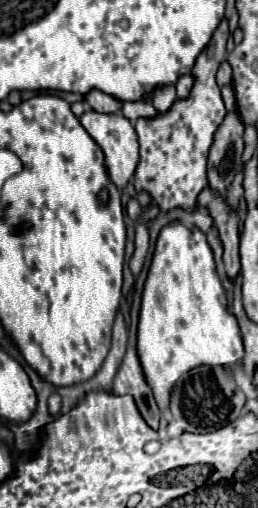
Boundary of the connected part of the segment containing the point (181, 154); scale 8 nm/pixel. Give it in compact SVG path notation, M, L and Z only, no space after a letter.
M223 18L221 24L217 26L211 42L205 46L205 50L199 54L199 58L195 60L195 66L191 70L191 76L195 78L195 86L191 88L191 94L187 98L177 98L173 102L173 106L167 112L159 112L153 118L139 118L135 124L137 136L139 136L139 166L135 170L135 190L145 190L153 196L155 204L159 206L161 212L169 212L173 208L181 208L187 212L193 212L197 208L197 196L203 188L207 188L207 154L213 142L213 134L219 128L219 124L225 118L225 106L221 100L221 92L219 86L215 82L215 72L219 68L219 64L225 60L225 44L229 38L229 28L227 28L227 20Z

